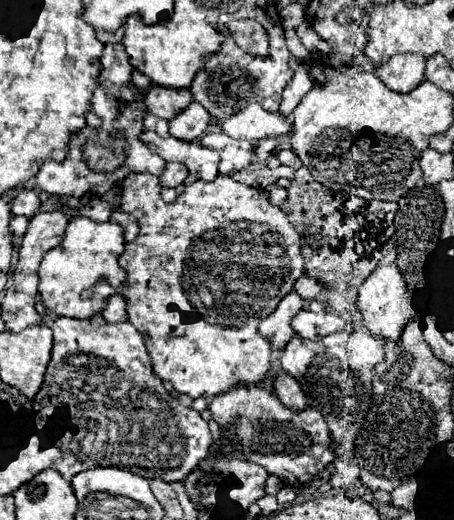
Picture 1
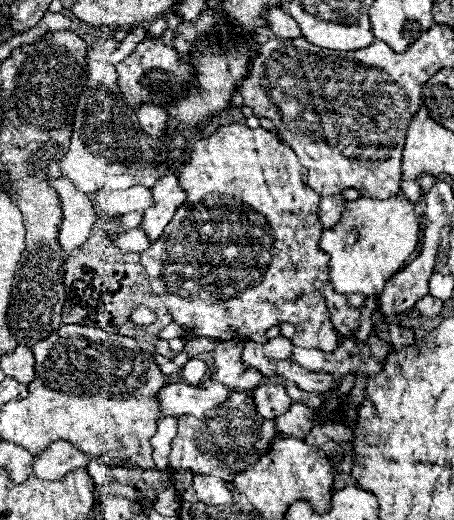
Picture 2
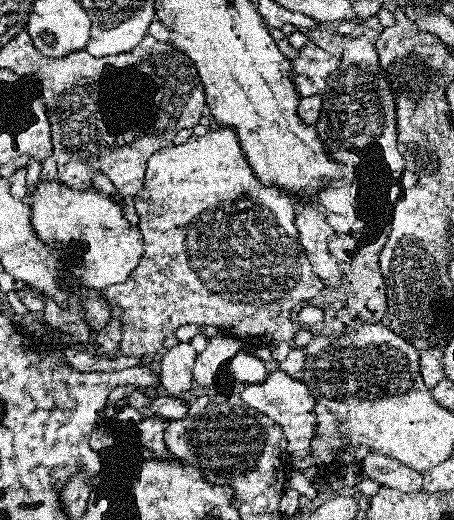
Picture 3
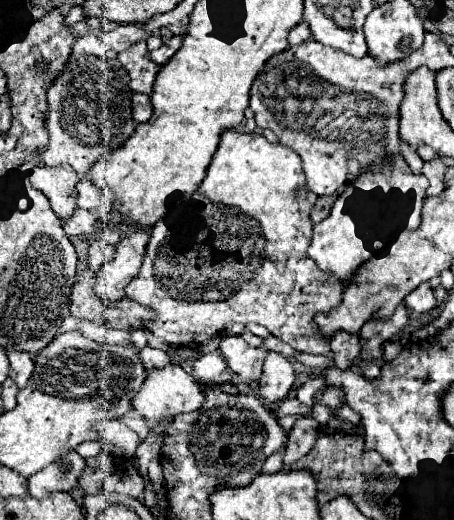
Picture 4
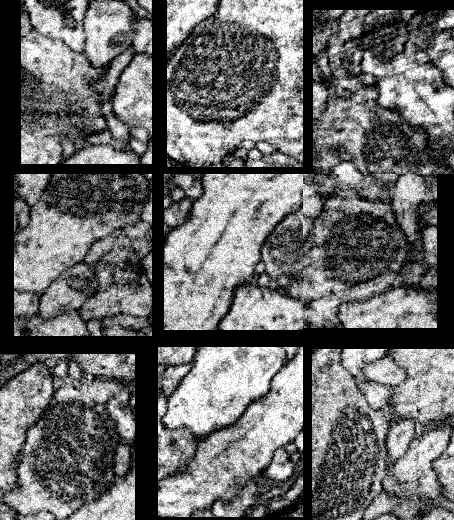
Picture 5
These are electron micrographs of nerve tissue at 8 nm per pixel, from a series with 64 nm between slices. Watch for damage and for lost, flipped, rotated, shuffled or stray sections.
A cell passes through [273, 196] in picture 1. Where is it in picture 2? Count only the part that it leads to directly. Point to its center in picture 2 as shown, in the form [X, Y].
[174, 331]

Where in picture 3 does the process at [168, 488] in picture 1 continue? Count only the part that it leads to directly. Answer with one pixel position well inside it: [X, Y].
[156, 30]

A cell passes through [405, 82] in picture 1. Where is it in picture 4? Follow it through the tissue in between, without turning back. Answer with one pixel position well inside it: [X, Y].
[63, 475]

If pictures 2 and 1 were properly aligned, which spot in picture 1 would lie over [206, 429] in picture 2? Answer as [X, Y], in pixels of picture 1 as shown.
[253, 92]

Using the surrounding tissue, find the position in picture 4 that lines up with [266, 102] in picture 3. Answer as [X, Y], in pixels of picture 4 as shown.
[187, 102]

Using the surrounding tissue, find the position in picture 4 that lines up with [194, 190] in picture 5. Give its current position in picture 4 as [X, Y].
[182, 34]

